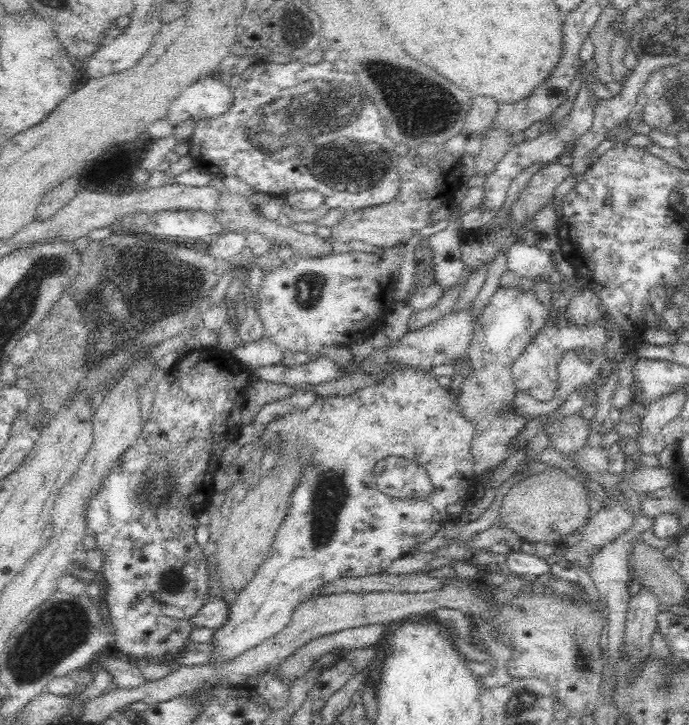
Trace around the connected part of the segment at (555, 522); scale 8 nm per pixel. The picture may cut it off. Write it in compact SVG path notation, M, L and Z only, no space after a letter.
M545 470L514 485L506 494L499 515L506 529L512 530L522 541L561 544L566 536L586 525L588 510L589 494L581 482Z

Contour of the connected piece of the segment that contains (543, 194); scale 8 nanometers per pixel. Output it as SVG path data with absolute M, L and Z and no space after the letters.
M556 161L543 165L533 174L529 183L521 190L513 212L516 221L529 228L526 217L534 214L541 206L544 206L554 197L556 186L569 175L572 175L572 167L565 166Z

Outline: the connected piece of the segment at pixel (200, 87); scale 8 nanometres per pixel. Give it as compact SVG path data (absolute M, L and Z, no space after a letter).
M211 73L201 76L173 100L166 119L177 127L190 117L196 121L214 118L223 114L232 101L233 94L229 86Z

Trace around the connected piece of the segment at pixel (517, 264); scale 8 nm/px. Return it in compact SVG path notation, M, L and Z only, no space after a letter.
M514 241L503 255L507 257L508 269L514 274L532 280L534 277L544 277L550 281L550 288L557 287L561 278L564 277L553 266L550 252L542 249L539 245Z

